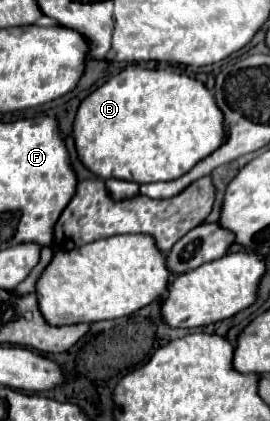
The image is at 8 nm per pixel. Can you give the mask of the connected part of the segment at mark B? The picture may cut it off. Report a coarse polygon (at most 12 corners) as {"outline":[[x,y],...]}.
{"outline":[[127,66],[75,118],[99,178],[169,182],[225,142],[207,86]]}

